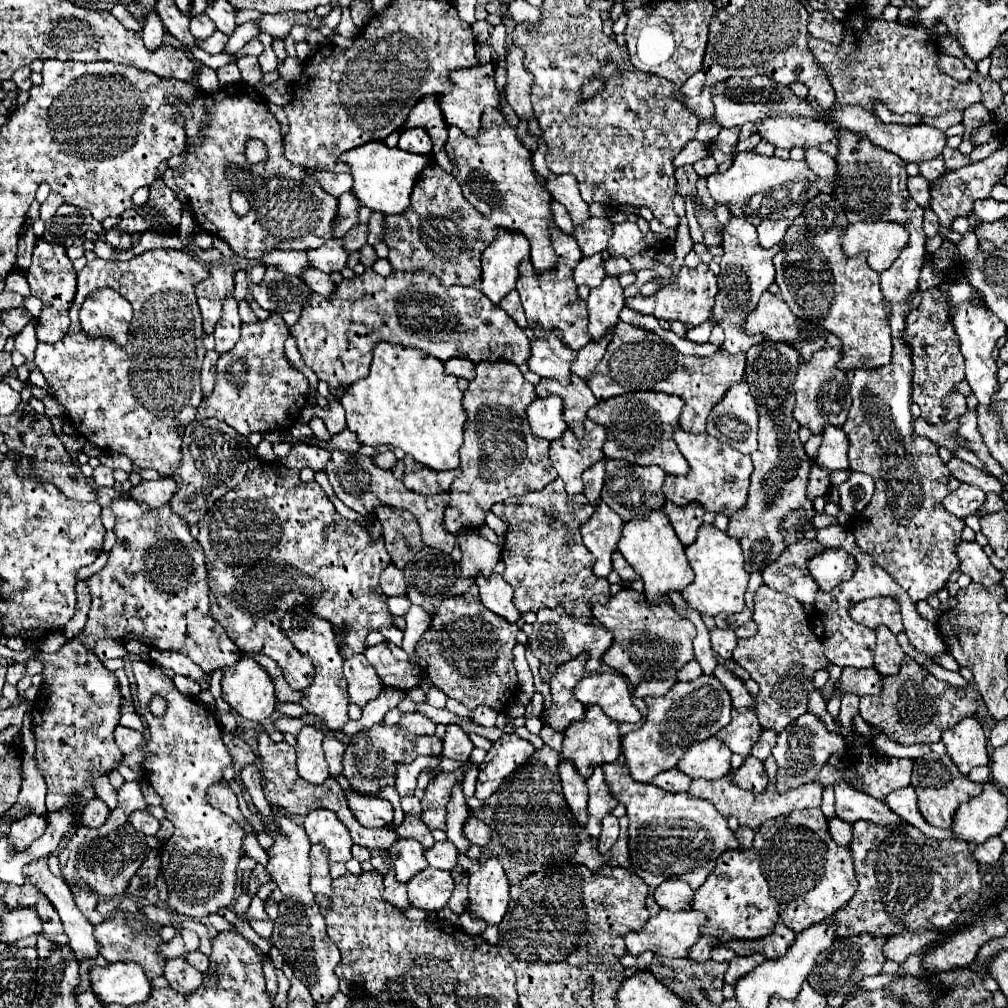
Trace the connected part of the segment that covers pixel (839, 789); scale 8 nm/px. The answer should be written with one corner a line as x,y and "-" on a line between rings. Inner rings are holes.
838,782
834,786
834,792
836,792
836,816
848,824
854,824
858,820
874,822
880,826
904,824
904,820
894,812
890,812
890,808
886,808
884,802
874,800
872,796
866,796
864,792
858,792
854,788
848,788
846,782

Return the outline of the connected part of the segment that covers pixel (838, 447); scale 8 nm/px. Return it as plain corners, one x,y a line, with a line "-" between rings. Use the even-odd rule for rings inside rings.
826,424
822,430
822,444
816,456
816,464
822,464
830,472
834,470
848,470
848,456
846,456
846,434
842,428

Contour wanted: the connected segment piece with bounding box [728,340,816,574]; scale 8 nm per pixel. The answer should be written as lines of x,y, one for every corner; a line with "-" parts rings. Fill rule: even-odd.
762,342
758,346
752,346
746,352
746,376
762,376
762,382
756,380
752,384
752,396
756,398
758,404
758,450
752,454
754,462
754,472
750,476
750,492
748,492
748,504
746,508
734,512
730,516
730,526
728,526
728,536
738,540
744,552
744,564
748,572
758,572
766,568
770,562
778,560
778,556
784,552
794,542
800,542
804,538
804,532
812,528
812,518
816,516
816,510
810,500
806,500
806,480
810,474
810,464
812,460
804,454
802,442
798,438
798,428
800,424
794,420
792,410
794,410
794,376
798,372
800,364
800,352
788,344
788,342

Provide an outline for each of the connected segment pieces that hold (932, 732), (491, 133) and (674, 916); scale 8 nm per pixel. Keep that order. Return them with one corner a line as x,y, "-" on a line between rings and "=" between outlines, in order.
904,656
902,668
896,676
884,676
884,690
878,696
860,698
860,714
868,718
868,706
874,706
872,718
896,718
896,742
910,744
932,744
940,740
946,728
956,726
960,720
978,712
978,700
974,688
954,688
948,682
934,678
926,668
916,664
910,656
=
484,108
478,136
470,138
462,130
448,126
446,154
454,162
454,178
464,198
492,224
522,232
532,246
532,264
538,272
554,268
556,254
550,242
548,224
554,220
550,210
550,192
538,184
530,162
530,150
522,146
516,128
510,128
498,108
=
660,910
658,916
648,918
648,922
638,930
638,932
628,932
626,934
626,948
632,956
638,956
646,950
652,950
654,954
666,956
666,958
686,958
686,952
690,950
692,944
698,942
700,938
700,924
702,924
704,916
696,910
686,910
686,912
670,912
670,910

